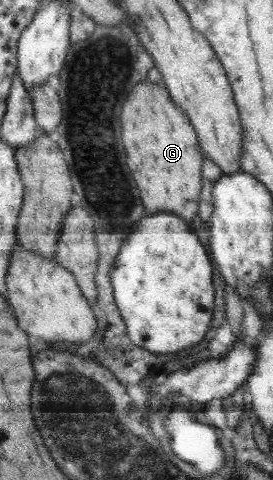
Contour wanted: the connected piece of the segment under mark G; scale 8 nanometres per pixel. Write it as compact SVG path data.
M144 79L134 87L130 100L126 100L122 128L126 128L130 170L138 188L142 188L142 196L146 196L146 210L174 210L174 213L192 222L196 216L196 200L202 189L200 168L204 151L185 109L172 99L167 88Z

